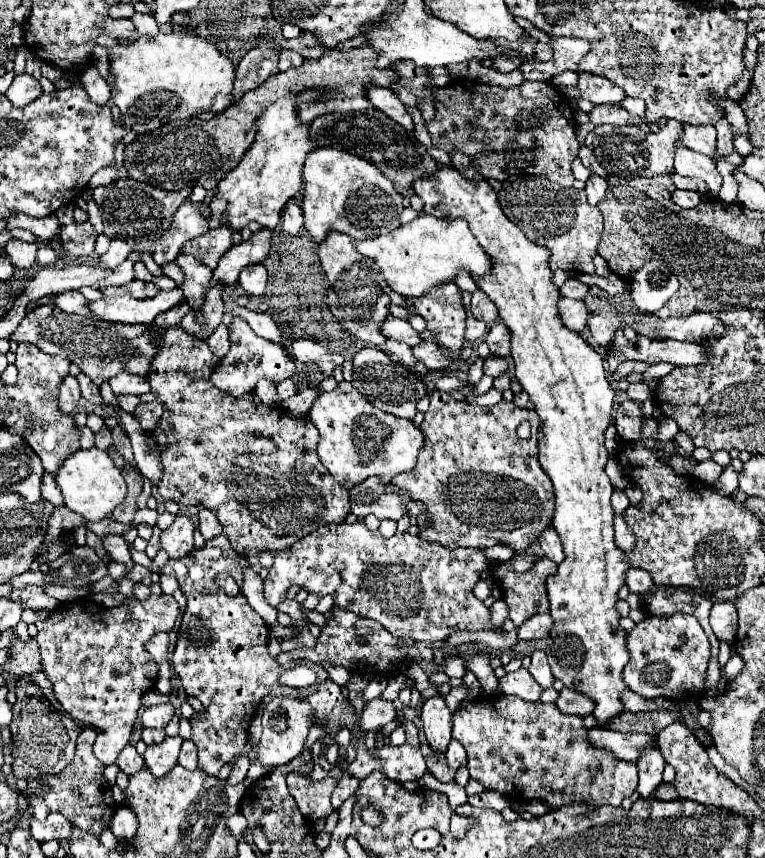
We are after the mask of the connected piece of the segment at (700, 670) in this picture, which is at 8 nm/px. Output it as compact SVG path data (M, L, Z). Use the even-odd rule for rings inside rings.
M676 613L670 617L646 617L628 633L630 661L624 669L624 683L642 699L666 697L688 701L706 691L706 669L710 659L708 637L692 615Z

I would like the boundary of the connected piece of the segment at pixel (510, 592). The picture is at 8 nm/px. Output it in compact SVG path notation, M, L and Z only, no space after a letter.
M536 557L532 569L528 569L524 573L518 573L518 571L512 569L512 559L504 561L504 563L492 563L490 565L492 581L502 589L502 597L508 605L508 619L512 619L512 623L516 627L520 627L528 617L548 611L546 577L552 573L552 569L556 569L556 563L552 563L548 557Z

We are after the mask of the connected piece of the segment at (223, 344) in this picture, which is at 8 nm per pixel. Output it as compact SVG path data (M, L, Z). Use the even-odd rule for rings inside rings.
M220 323L220 327L216 327L216 331L206 339L206 343L210 345L212 353L222 359L226 353L228 353L228 347L230 347L230 341L228 341L228 327L224 323Z

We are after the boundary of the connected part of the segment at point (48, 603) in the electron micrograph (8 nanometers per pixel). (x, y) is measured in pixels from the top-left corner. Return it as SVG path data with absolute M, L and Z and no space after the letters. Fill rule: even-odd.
M26 585L26 587L18 587L18 589L12 589L12 595L10 597L18 597L24 607L30 607L30 609L54 609L58 605L56 599L48 597L40 587L36 585Z

